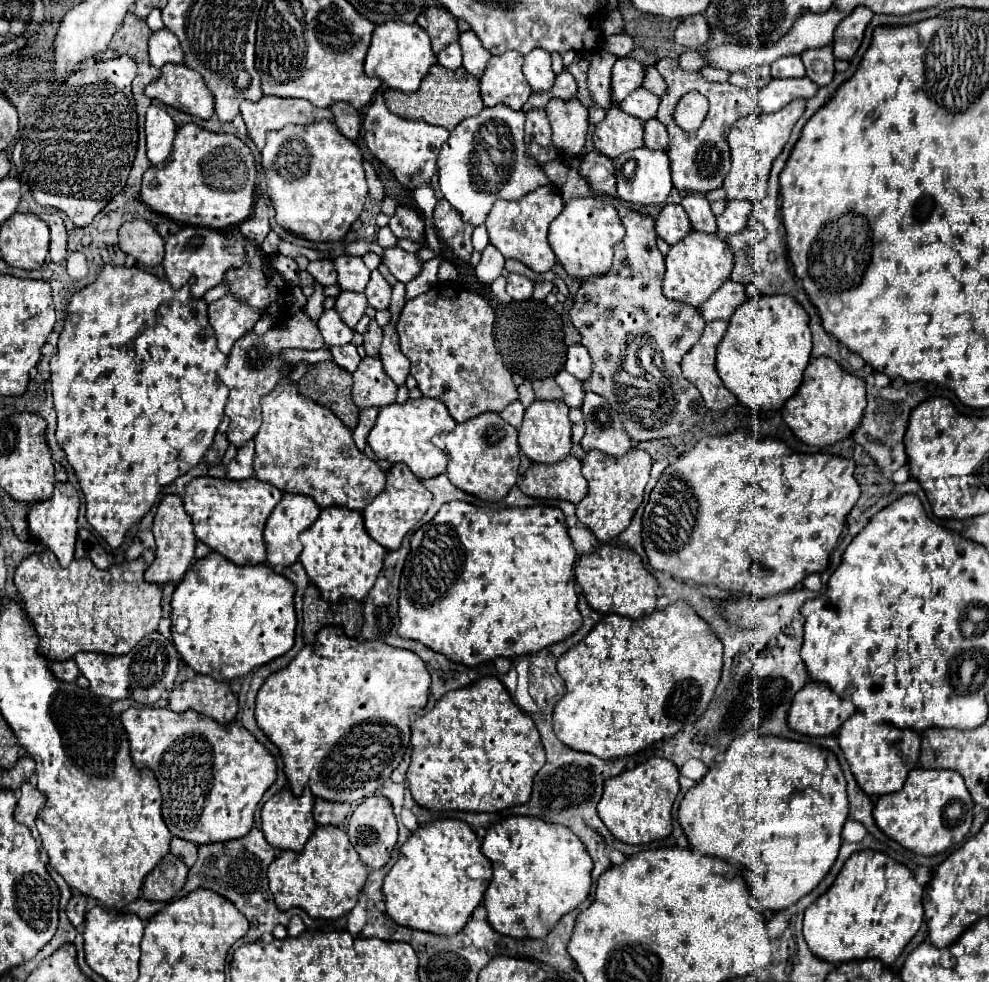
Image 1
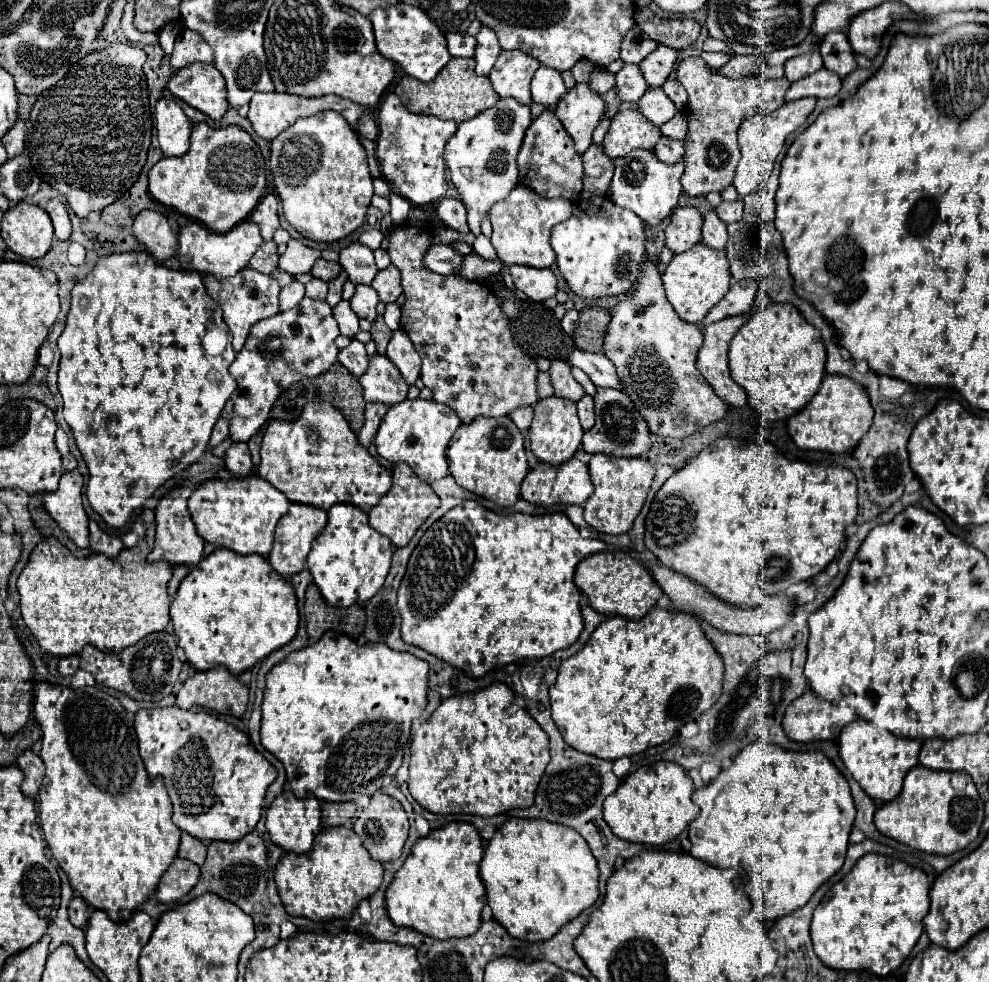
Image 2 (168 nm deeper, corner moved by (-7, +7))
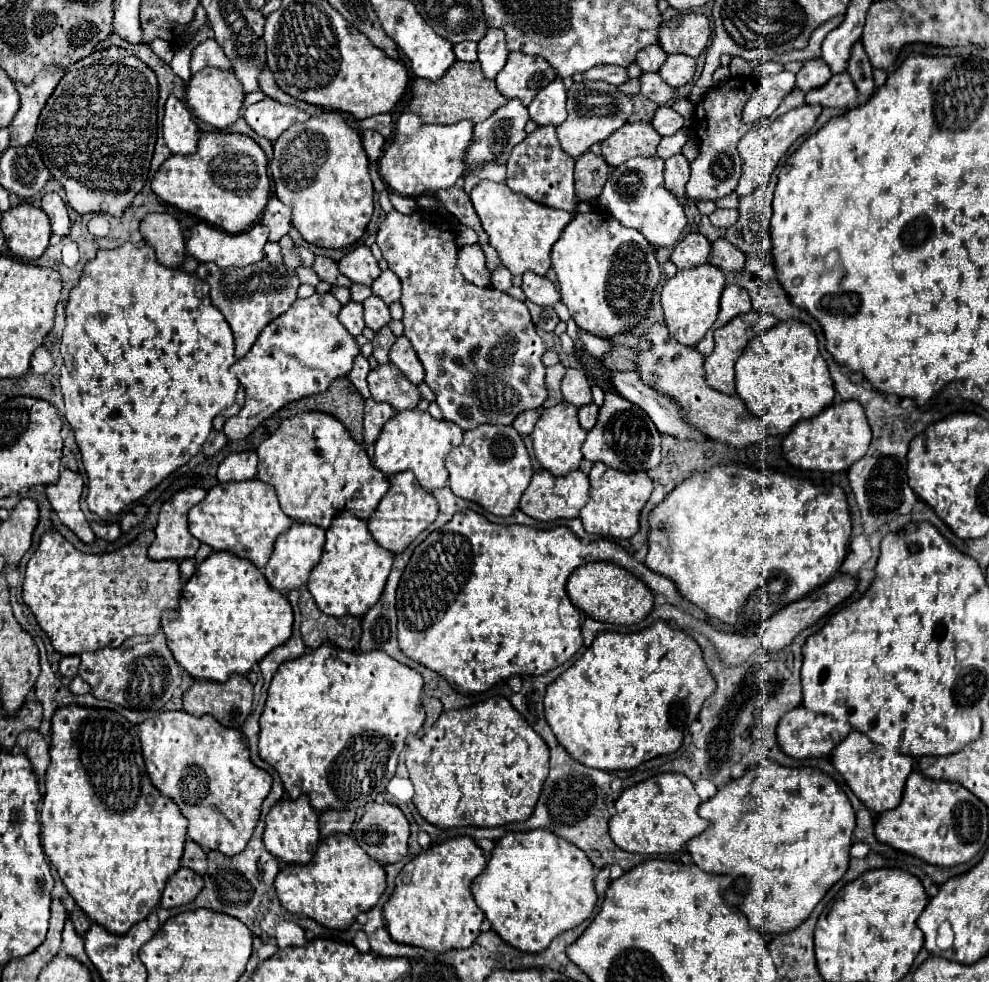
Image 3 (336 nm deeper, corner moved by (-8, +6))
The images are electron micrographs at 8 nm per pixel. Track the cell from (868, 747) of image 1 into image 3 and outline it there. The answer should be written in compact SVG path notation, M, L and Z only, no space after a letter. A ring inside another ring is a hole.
M850 731L850 735L832 751L832 763L848 783L848 787L856 793L856 797L872 811L882 813L888 809L894 809L904 791L904 783L908 775L912 773L914 759L896 751L886 751L882 745L876 745L864 733Z

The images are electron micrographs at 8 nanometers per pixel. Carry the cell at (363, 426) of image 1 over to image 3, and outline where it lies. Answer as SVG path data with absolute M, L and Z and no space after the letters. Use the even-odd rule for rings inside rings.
M366 399L364 409L364 445L374 445L376 437L380 435L384 423L394 415L396 411L388 403L378 403L374 399Z

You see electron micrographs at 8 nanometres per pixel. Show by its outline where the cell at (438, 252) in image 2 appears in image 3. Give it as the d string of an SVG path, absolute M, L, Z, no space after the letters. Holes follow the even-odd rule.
M466 245L458 249L456 255L456 267L464 275L466 281L478 285L478 287L490 287L490 275L486 273L486 261L484 253L478 245Z

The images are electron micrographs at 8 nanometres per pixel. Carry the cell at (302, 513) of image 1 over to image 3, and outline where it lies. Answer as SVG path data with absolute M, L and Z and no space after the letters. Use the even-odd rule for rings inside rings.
M294 521L292 527L276 539L272 557L264 567L264 577L268 579L272 589L282 593L290 589L298 589L308 579L308 573L312 571L312 567L320 561L324 541L326 541L324 529L320 529L318 525L304 525L300 521Z

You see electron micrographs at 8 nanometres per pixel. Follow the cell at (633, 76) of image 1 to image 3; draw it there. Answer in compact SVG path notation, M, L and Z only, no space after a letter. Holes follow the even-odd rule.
M668 55L658 75L672 87L680 87L692 79L696 71L696 63L688 55Z

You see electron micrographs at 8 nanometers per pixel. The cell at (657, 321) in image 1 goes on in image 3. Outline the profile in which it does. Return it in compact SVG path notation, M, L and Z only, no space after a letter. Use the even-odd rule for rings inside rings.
M660 321L648 323L646 333L642 333L638 339L640 343L634 349L634 361L636 371L640 371L640 379L648 387L656 387L660 395L666 395L668 399L676 401L688 425L692 425L694 429L702 431L712 439L730 443L732 447L744 447L750 443L762 442L767 435L767 429L758 417L746 409L744 401L740 397L728 397L724 393L718 393L716 389L706 385L702 369L704 355L696 347L680 345L668 333L668 327Z

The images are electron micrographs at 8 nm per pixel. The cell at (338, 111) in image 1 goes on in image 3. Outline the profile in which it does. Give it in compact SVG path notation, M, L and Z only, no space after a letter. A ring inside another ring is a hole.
M368 129L362 133L362 143L364 143L364 149L366 149L370 161L378 161L382 155L382 149L386 145L386 139L380 133Z

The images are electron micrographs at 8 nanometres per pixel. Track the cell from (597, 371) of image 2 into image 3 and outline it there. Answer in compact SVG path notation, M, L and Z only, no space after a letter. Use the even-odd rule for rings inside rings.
M610 371L610 385L620 397L638 405L654 421L658 431L684 439L698 439L698 441L704 439L702 433L692 429L682 419L680 409L674 405L674 401L658 395L654 389L644 385L636 371Z

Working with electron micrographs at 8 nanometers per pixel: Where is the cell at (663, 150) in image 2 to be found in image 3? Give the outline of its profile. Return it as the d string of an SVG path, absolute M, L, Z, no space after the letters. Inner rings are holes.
M676 153L676 155L666 159L666 167L664 167L666 187L680 197L682 205L686 203L684 187L688 183L688 177L690 177L690 163L688 163L688 159L682 153Z

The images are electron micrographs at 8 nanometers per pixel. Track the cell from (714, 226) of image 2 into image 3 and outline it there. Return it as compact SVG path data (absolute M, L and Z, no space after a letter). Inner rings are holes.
M718 237L710 249L710 263L722 271L740 271L744 265L744 255L724 237Z

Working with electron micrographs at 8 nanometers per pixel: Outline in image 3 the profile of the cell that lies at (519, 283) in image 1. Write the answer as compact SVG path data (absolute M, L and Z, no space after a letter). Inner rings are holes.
M532 271L522 275L522 291L526 293L526 299L536 305L554 305L560 301L560 293L554 283L548 277L536 275Z

